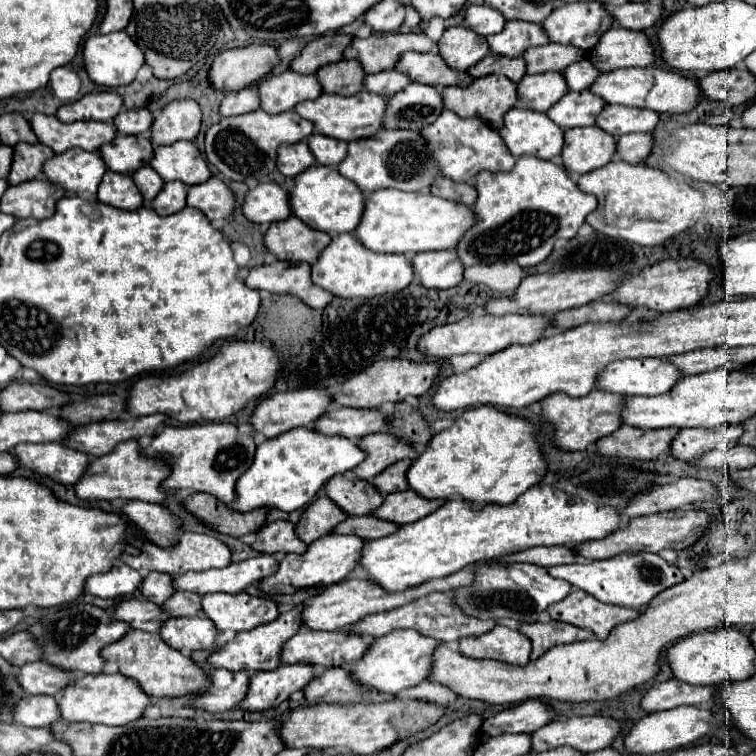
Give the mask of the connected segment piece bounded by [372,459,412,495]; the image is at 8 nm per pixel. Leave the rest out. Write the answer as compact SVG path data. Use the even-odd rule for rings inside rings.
M404 459L404 461L398 461L390 467L386 467L380 475L374 477L374 487L376 491L380 491L382 495L384 493L394 493L394 491L404 491L408 489L408 481L406 481L406 471L408 467L412 465L410 459Z

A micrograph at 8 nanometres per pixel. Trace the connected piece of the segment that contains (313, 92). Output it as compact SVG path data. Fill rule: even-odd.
M292 69L266 77L260 85L260 109L266 113L284 113L294 109L296 103L316 99L322 93L316 75L300 75Z

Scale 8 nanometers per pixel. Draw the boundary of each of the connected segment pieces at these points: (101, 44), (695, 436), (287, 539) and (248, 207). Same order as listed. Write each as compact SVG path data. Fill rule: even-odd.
M124 31L94 35L84 43L84 67L98 85L128 85L142 65L144 53Z
M702 427L698 429L680 429L676 439L670 443L670 453L680 459L680 461L692 461L724 443L734 445L738 437L742 435L742 427L718 427L712 431L704 431Z
M274 521L262 525L256 533L252 549L258 553L304 553L306 545L296 537L290 521Z
M266 181L250 189L244 199L244 215L252 223L274 223L286 219L290 211L288 191L278 183Z

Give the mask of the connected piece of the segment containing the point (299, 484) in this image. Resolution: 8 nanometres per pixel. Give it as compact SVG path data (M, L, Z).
M308 427L286 431L258 445L250 469L236 481L236 501L230 509L240 513L254 509L278 509L290 513L302 509L330 477L346 473L362 461L364 451L350 439L320 435Z

